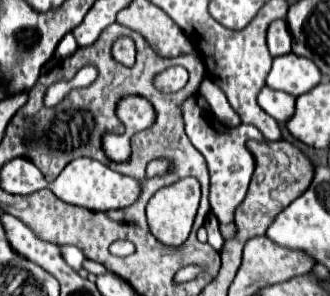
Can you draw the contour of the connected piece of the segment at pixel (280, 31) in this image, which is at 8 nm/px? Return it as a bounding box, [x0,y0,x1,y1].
[266,20,292,58]

